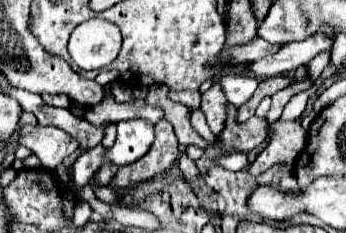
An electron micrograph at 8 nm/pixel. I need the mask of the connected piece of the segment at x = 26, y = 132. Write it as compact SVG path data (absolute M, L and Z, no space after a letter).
M21 125L17 141L31 149L47 169L55 169L77 149L69 133L51 125Z

